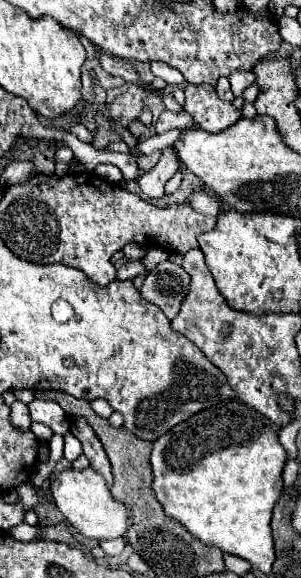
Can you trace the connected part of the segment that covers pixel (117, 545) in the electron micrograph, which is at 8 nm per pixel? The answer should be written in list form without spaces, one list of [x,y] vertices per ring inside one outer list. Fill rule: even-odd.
[[[117,538],[117,540],[101,540],[99,546],[103,548],[103,552],[105,552],[107,556],[117,556],[117,554],[121,554],[123,548],[125,548],[125,538]]]

